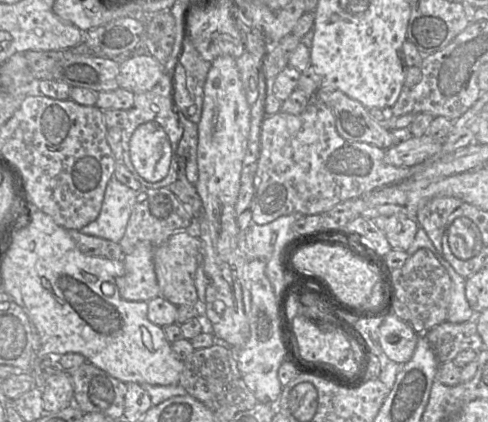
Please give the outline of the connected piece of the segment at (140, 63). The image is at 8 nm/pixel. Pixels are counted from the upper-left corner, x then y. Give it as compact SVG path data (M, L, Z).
M133 54L119 65L119 88L134 94L151 90L165 73L165 66L149 54Z

